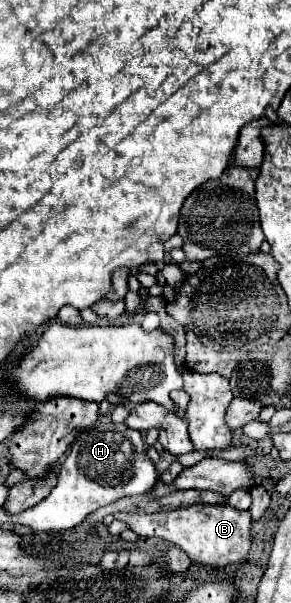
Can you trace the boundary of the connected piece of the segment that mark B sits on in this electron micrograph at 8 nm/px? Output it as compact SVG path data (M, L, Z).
M187 505L161 513L117 513L117 515L115 519L127 523L127 527L135 531L139 537L155 537L179 545L197 565L227 567L231 563L241 561L251 547L249 511L239 511L229 505Z

